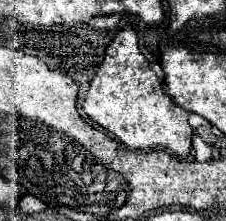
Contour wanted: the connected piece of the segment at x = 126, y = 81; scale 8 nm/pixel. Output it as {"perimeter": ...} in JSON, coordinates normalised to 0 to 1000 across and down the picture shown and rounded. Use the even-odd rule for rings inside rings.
{"perimeter":[[[584,127],[531,136],[469,217],[460,281],[398,371],[372,498],[389,534],[469,588],[496,588],[496,606],[566,670],[735,670],[805,715],[841,697],[858,597],[832,561],[832,507],[779,480],[726,416],[717,371],[611,226],[611,172]]]}

